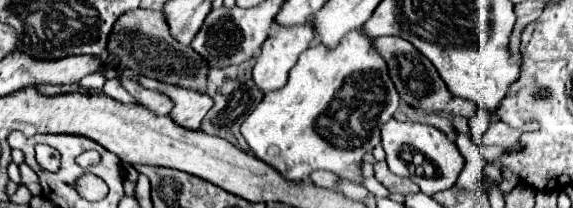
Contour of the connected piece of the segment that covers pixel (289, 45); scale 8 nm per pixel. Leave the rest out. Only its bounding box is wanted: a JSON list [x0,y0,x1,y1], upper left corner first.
[252,24,316,92]

